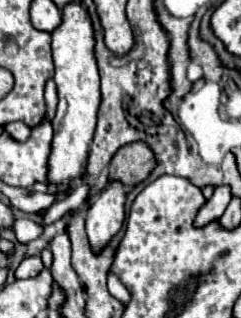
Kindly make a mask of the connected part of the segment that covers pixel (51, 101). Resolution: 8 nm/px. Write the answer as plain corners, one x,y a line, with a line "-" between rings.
51,79
45,85
45,101
47,101
47,119
51,121
55,117
55,107
57,107
57,89

